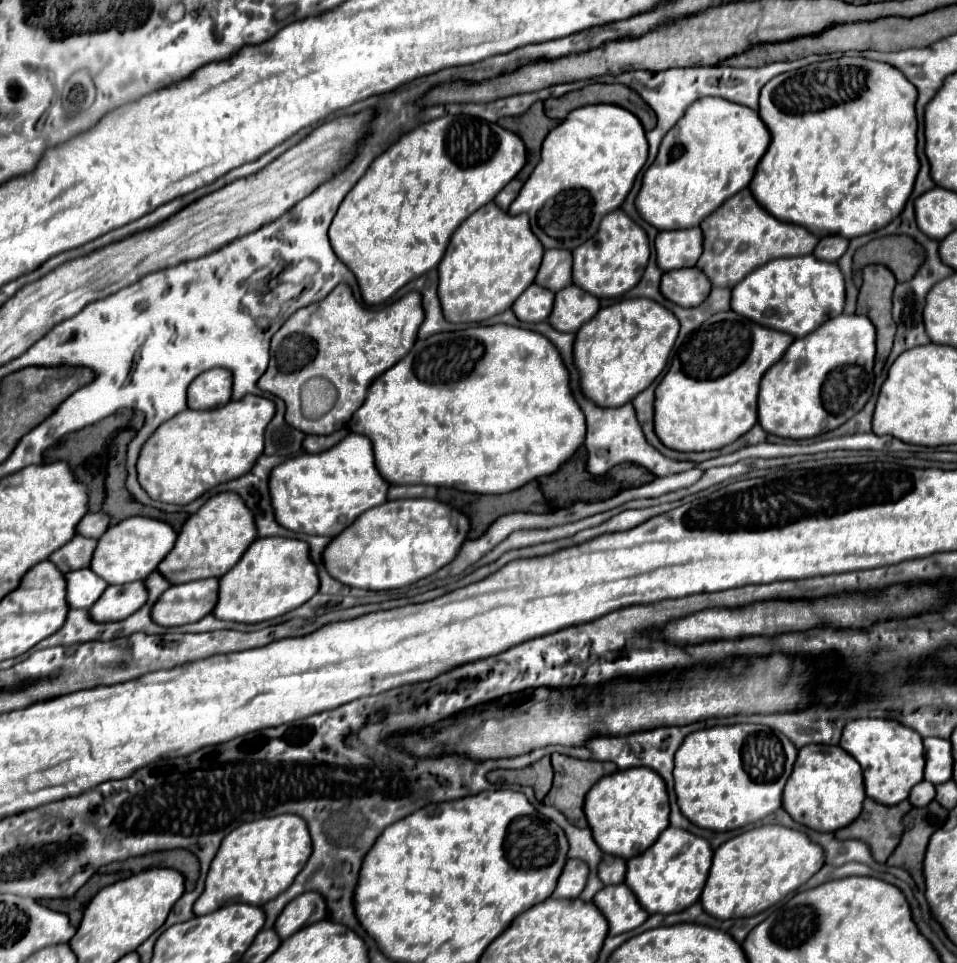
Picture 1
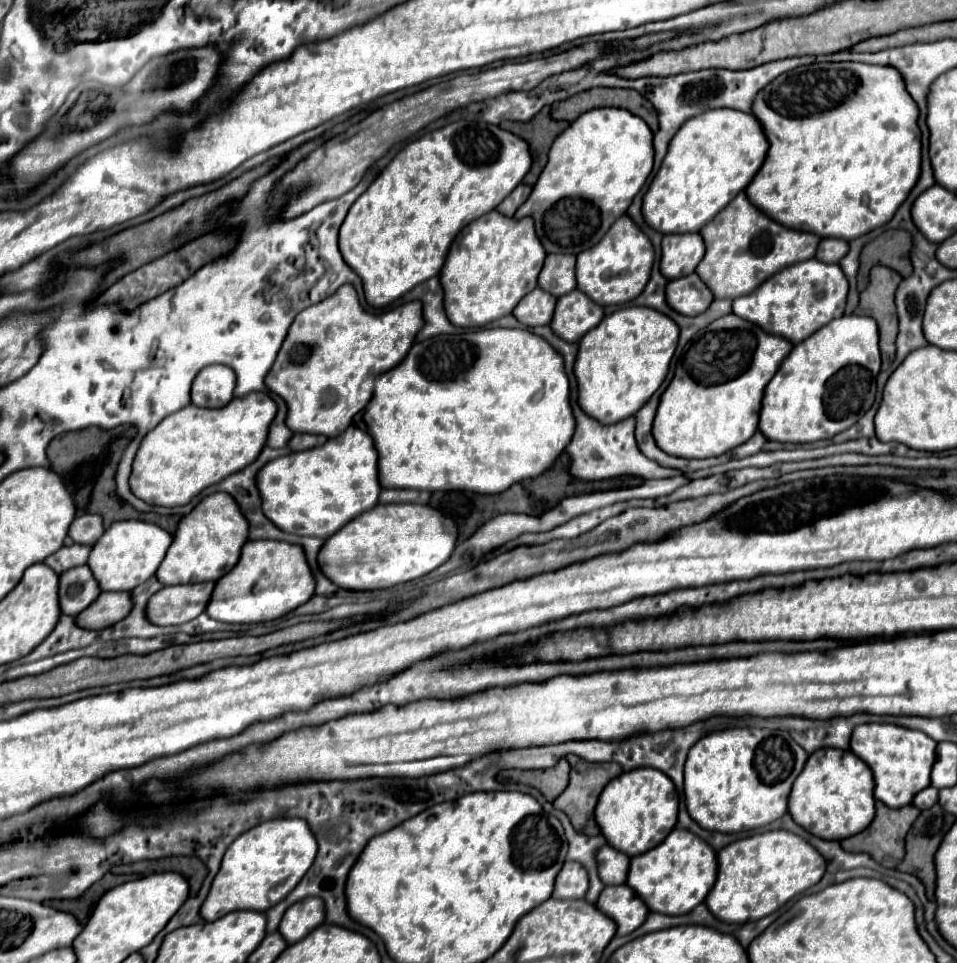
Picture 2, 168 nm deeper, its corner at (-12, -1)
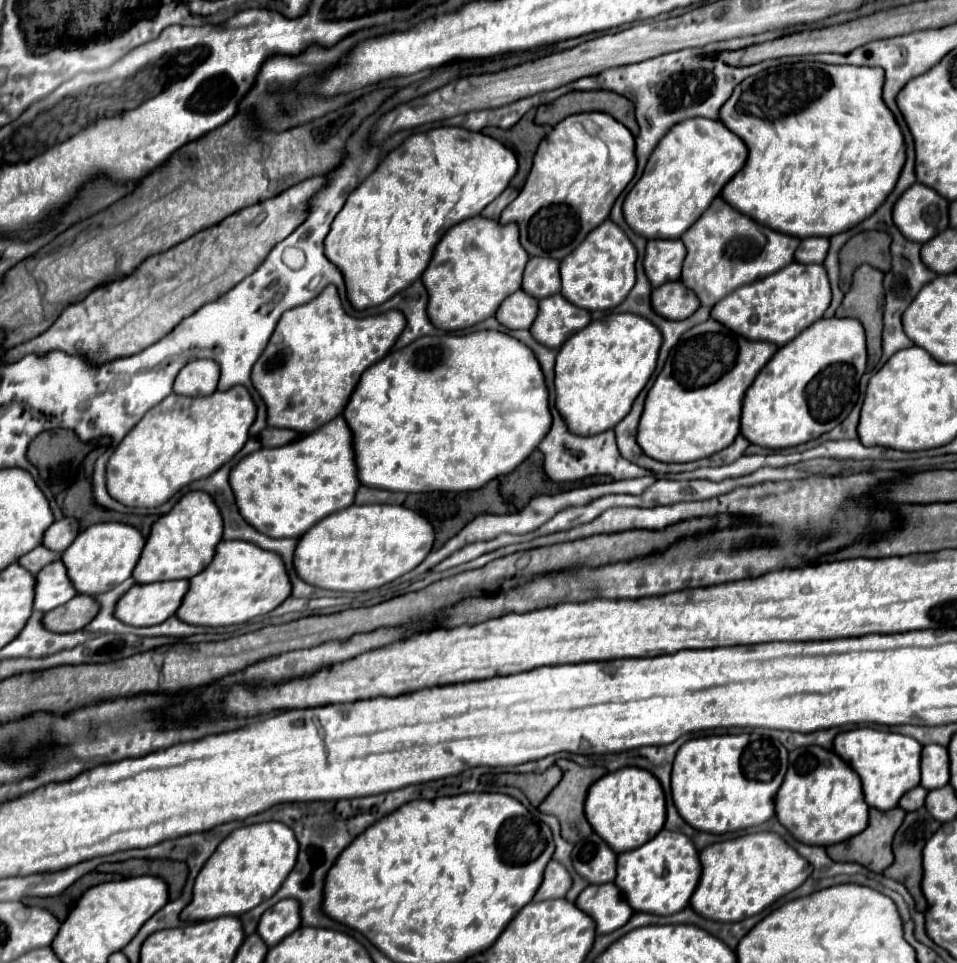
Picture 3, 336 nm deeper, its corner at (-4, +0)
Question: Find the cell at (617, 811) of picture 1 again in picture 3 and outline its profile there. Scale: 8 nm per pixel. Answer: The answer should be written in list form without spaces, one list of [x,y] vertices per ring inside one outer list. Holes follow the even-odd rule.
[[[621,768],[591,784],[585,796],[585,816],[593,830],[621,854],[651,840],[665,824],[665,794],[659,780],[643,768]]]

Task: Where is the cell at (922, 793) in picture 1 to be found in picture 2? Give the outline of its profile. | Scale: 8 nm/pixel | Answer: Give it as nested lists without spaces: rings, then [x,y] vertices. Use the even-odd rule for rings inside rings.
[[[925,787],[923,791],[919,791],[913,799],[913,805],[917,805],[917,809],[929,809],[937,803],[939,797],[939,789],[937,787]]]

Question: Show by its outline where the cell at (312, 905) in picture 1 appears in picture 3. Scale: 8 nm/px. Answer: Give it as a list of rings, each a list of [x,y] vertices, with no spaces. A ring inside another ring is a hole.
[[[281,900],[263,912],[257,924],[257,934],[263,938],[267,946],[275,946],[285,936],[289,936],[289,932],[295,932],[299,926],[301,926],[301,916],[297,916],[297,902]]]

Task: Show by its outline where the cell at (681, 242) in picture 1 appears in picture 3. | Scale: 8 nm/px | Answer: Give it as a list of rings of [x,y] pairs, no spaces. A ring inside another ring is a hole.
[[[649,240],[643,258],[645,274],[653,288],[679,280],[681,264],[685,258],[685,246],[681,240]]]

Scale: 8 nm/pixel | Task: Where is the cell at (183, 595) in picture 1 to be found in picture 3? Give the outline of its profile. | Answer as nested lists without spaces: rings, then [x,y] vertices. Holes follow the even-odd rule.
[[[187,580],[135,584],[117,600],[115,618],[129,626],[161,624],[175,616],[185,592]]]

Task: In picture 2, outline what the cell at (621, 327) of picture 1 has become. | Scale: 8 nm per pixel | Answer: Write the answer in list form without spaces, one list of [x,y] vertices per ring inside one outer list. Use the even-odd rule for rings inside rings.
[[[631,305],[613,311],[579,341],[579,353],[575,361],[579,405],[601,423],[613,423],[635,415],[665,381],[677,341],[679,341],[679,325],[673,319],[659,313],[657,309]]]

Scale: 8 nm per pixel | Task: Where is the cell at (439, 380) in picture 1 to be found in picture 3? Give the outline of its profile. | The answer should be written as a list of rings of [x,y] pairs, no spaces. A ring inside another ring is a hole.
[[[481,330],[471,334],[445,334],[445,336],[423,336],[413,344],[405,346],[403,350],[387,354],[383,360],[367,368],[355,386],[347,406],[343,408],[343,418],[353,434],[353,450],[355,450],[355,464],[357,464],[357,478],[359,484],[369,488],[381,488],[389,492],[465,492],[477,490],[489,480],[513,472],[535,448],[537,440],[545,436],[545,428],[549,428],[551,412],[549,412],[549,392],[545,386],[545,378],[541,366],[533,352],[521,344],[519,340],[511,338],[509,334],[497,330]]]

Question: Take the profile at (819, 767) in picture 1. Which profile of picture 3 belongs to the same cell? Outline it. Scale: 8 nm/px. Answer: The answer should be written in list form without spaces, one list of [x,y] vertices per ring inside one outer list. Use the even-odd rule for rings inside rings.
[[[817,746],[795,748],[789,754],[789,768],[775,798],[775,814],[795,840],[823,848],[845,842],[865,828],[867,812],[859,776],[837,754]]]

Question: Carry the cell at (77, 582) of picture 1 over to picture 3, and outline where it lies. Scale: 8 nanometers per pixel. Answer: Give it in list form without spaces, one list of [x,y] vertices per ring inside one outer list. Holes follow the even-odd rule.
[[[55,560],[41,568],[35,574],[35,596],[33,596],[33,610],[47,612],[65,602],[69,602],[77,592],[73,584],[69,584],[65,566],[61,560]]]

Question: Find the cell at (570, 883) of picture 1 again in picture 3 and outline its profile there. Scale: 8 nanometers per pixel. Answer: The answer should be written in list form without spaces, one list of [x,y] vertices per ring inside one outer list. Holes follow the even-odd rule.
[[[551,860],[547,864],[547,868],[545,868],[543,882],[541,882],[539,890],[535,892],[533,900],[541,902],[541,900],[563,898],[569,888],[571,888],[571,876],[569,876],[569,872],[561,864],[557,864],[557,860]]]

